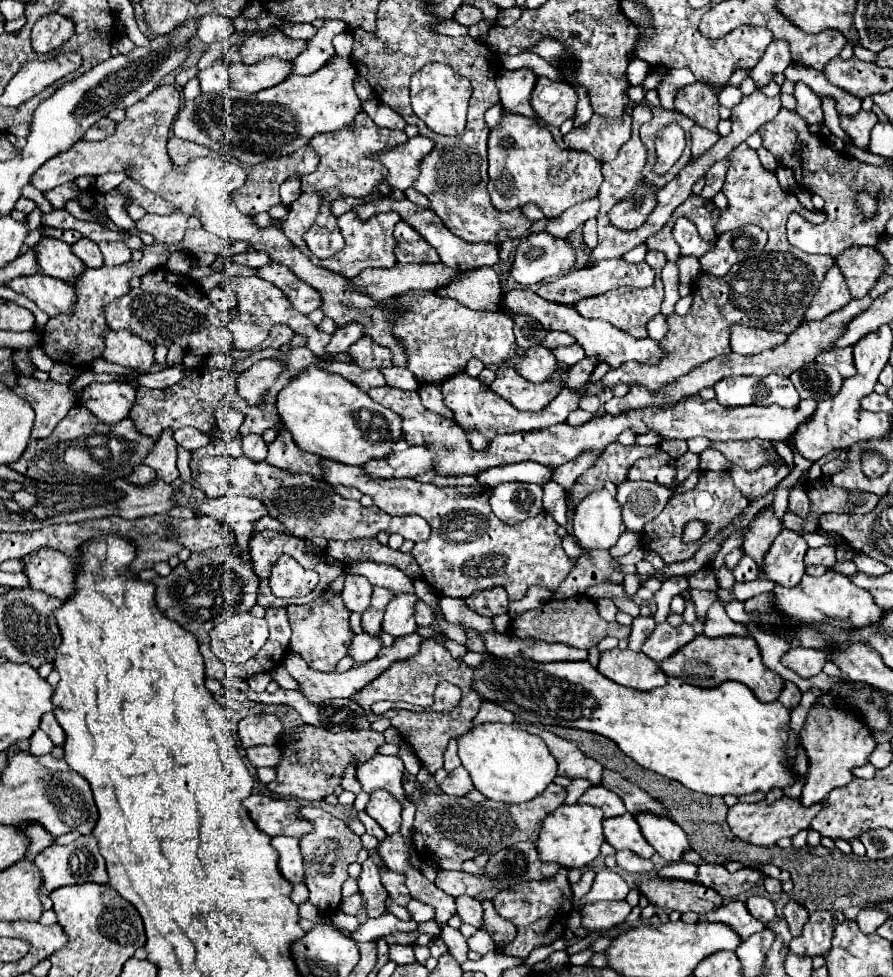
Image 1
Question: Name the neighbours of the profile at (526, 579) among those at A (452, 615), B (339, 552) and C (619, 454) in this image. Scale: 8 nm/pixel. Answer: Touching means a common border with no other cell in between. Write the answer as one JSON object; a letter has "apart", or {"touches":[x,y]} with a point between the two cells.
{"A":{"touches":[451,597]},"B":{"touches":[417,563]},"C":"apart"}

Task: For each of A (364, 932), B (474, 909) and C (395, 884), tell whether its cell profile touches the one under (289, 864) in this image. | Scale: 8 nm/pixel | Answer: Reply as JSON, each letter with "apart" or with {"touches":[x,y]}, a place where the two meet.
{"A":"apart","B":"apart","C":"apart"}

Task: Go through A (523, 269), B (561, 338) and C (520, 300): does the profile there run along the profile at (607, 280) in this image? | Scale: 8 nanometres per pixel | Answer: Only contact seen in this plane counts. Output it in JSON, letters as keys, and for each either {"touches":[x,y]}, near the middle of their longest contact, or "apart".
{"A":{"touches":[556,276]},"B":"apart","C":{"touches":[552,301]}}

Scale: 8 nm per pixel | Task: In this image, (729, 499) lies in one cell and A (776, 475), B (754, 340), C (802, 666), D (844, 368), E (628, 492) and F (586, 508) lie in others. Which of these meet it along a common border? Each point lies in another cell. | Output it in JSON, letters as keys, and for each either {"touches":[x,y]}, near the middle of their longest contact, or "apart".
{"A":{"touches":[738,488]},"B":"apart","C":"apart","D":"apart","E":{"touches":[652,519]},"F":"apart"}

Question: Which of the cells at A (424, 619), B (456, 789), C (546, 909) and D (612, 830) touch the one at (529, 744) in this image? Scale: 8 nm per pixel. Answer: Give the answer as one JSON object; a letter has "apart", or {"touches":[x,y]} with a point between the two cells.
{"A":"apart","B":{"touches":[470,776]},"C":"apart","D":"apart"}

